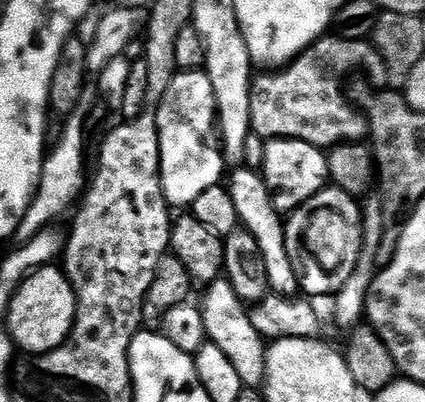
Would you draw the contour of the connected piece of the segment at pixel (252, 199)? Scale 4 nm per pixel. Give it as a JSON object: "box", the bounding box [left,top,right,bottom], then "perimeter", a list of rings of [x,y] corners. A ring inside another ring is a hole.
{"box":[227,167,297,295],"perimeter":[[[240,167],[235,170],[232,177],[232,185],[227,186],[228,194],[232,196],[232,202],[236,208],[237,218],[242,222],[243,228],[252,233],[260,246],[260,256],[263,258],[264,273],[268,277],[268,284],[277,294],[292,295],[297,292],[294,267],[290,267],[290,255],[286,255],[286,225],[281,214],[272,206],[272,196],[268,194],[268,188],[263,176],[249,167]]]}

